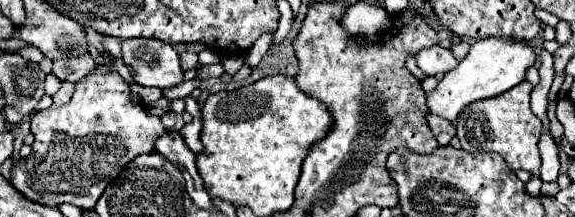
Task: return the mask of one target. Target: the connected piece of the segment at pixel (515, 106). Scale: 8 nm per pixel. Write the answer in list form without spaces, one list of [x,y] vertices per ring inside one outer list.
[[[529,81],[519,83],[511,91],[483,99],[481,103],[471,103],[463,109],[457,121],[457,137],[461,139],[463,149],[467,151],[495,151],[499,153],[509,169],[529,171],[531,175],[539,175],[541,171],[541,157],[537,149],[537,141],[541,135],[541,121],[529,107],[529,93],[533,85]]]

